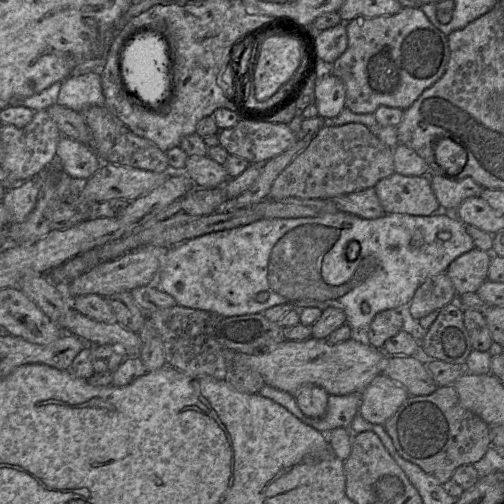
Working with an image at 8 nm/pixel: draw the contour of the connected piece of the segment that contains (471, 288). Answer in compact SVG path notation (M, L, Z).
M474 247L449 264L446 274L451 279L457 296L476 292L487 280L492 255L491 252Z

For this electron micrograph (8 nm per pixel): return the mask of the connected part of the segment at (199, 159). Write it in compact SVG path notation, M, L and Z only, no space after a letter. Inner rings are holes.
M188 156L184 173L195 188L223 186L229 180L225 167L208 156Z

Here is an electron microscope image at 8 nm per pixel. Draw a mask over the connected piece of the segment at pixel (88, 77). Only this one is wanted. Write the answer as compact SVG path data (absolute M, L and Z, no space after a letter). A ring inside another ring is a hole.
M89 72L62 81L56 103L77 112L90 106L104 106L99 72Z

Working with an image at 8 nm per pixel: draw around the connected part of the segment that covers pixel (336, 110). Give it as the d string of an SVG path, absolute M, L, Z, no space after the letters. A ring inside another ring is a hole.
M334 74L316 77L315 98L318 116L325 120L335 118L346 107L343 81Z

